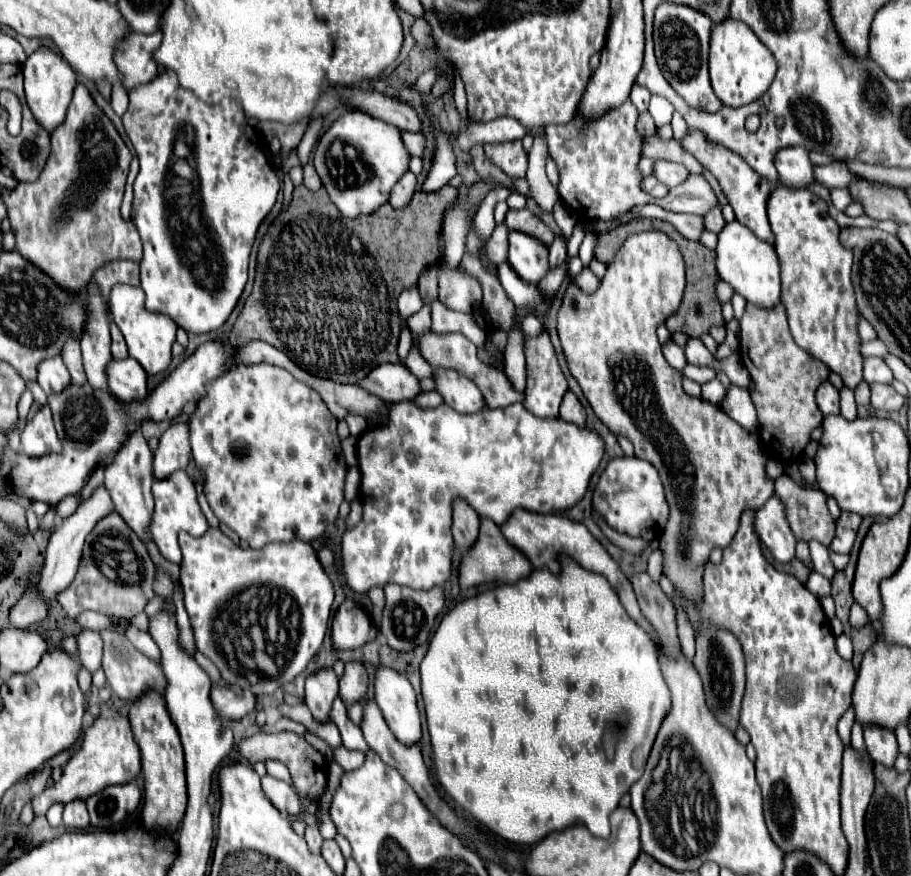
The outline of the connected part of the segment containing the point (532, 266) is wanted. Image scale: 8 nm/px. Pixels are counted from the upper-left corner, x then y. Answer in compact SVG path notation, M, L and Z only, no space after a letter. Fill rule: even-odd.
M510 232L508 262L526 278L526 282L540 282L548 274L548 246L524 232Z

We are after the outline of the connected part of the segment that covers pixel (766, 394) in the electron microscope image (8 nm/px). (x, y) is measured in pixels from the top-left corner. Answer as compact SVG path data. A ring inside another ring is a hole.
M754 304L746 306L746 312L740 320L740 356L754 380L752 402L758 410L760 420L760 438L766 450L780 454L772 446L772 438L786 442L794 454L802 454L806 444L810 442L810 434L816 426L822 424L822 412L814 400L814 392L820 382L828 378L828 366L816 358L812 358L806 350L802 350L788 328L786 310L782 304L772 308L760 308Z

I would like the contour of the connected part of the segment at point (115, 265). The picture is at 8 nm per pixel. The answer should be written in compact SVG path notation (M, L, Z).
M114 260L110 264L104 264L98 268L92 278L92 284L96 284L102 290L102 296L106 300L106 312L110 316L110 290L116 284L130 284L130 286L140 286L140 274L138 274L138 264L132 260Z

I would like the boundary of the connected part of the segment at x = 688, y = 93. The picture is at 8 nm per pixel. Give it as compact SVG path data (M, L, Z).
M662 2L654 12L654 48L664 78L690 106L702 108L706 112L718 112L722 108L722 102L714 94L708 78L710 28L712 28L710 16L690 6Z

